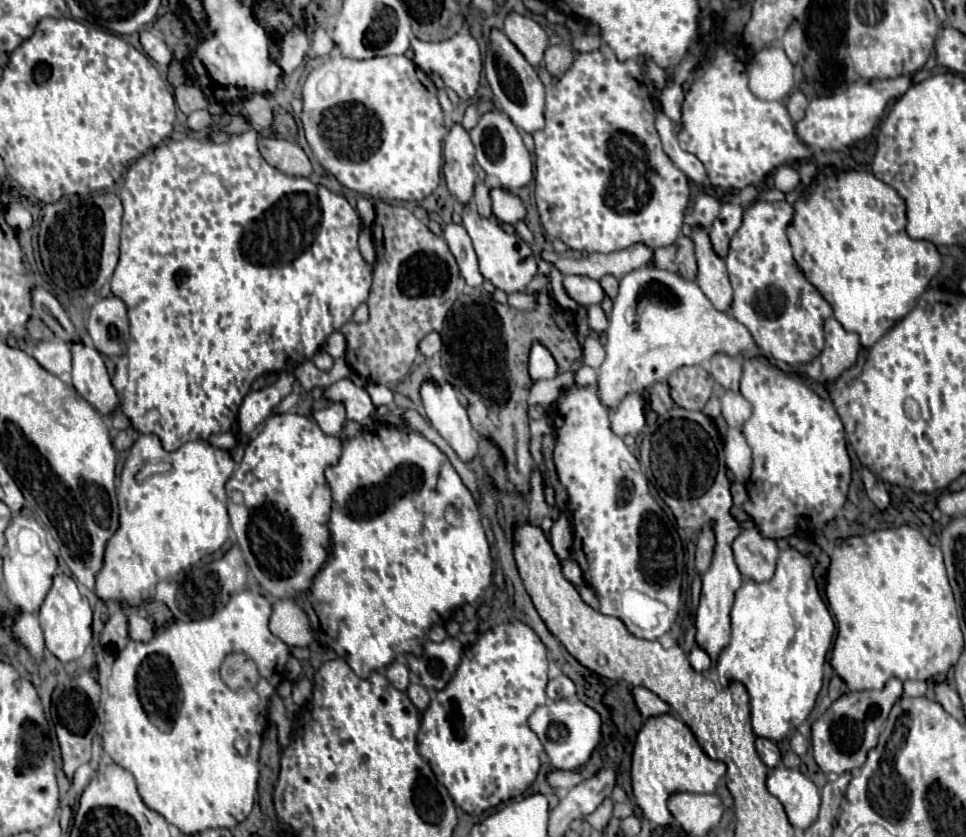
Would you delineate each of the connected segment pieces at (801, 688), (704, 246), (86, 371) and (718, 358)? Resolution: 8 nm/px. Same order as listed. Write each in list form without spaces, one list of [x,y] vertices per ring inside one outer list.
[[[793,546],[779,552],[777,568],[771,580],[755,582],[747,578],[735,592],[735,604],[731,610],[731,642],[721,650],[715,670],[723,686],[731,680],[745,684],[751,704],[751,724],[757,736],[779,742],[809,716],[823,686],[823,664],[827,652],[831,650],[833,634],[835,622],[815,584],[813,560],[803,556]]]
[[[693,226],[691,240],[695,244],[695,258],[699,268],[695,282],[717,310],[727,312],[733,300],[733,290],[727,276],[725,260],[713,250],[709,232],[705,228]]]
[[[73,342],[71,354],[75,392],[93,404],[101,414],[111,414],[117,408],[119,398],[111,386],[101,352],[97,352],[93,346],[85,346],[83,342]]]
[[[719,352],[711,358],[709,374],[725,390],[739,392],[739,380],[741,380],[741,374],[743,374],[743,364],[741,364],[739,358],[733,358],[733,356]]]

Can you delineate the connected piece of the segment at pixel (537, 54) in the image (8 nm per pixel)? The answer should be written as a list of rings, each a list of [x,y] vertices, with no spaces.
[[[509,12],[505,16],[503,30],[507,38],[519,48],[519,52],[533,66],[537,66],[543,60],[543,52],[547,48],[547,34],[533,18],[521,16],[517,12]]]

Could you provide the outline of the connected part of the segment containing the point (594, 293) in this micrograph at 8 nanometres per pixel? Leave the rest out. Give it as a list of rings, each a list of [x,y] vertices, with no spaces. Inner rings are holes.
[[[565,276],[565,290],[581,306],[601,304],[605,298],[601,284],[587,276]]]

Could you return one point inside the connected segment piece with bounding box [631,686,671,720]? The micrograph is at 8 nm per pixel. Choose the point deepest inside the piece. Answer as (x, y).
(649, 704)

